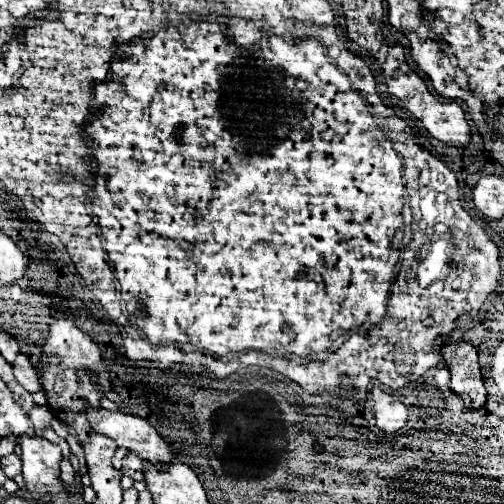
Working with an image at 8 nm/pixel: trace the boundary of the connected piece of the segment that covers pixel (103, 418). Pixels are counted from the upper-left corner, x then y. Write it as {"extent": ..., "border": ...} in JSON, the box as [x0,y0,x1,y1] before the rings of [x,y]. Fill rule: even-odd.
{"extent":[88,408,174,466],"border":[[[88,408],[88,422],[92,430],[110,436],[118,446],[128,448],[130,452],[142,456],[144,460],[156,466],[168,466],[174,458],[168,442],[158,434],[158,430],[140,416],[124,414],[120,410],[94,410]]]}

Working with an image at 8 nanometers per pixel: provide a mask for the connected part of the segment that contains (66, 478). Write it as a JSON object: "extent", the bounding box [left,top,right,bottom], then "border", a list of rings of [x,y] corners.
{"extent":[60,458,76,484],"border":[[[62,458],[62,460],[60,460],[60,480],[62,480],[64,484],[72,484],[72,482],[76,480],[74,468],[72,468],[70,460],[66,460],[66,458]]]}

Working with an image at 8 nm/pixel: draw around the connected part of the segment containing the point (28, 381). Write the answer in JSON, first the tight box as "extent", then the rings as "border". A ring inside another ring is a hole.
{"extent":[14,354,42,392],"border":[[[18,354],[16,362],[14,362],[14,376],[16,376],[16,380],[18,380],[28,392],[38,392],[38,390],[42,390],[38,372],[36,372],[36,368],[32,366],[32,362],[30,362],[30,358],[28,358],[26,354]]]}

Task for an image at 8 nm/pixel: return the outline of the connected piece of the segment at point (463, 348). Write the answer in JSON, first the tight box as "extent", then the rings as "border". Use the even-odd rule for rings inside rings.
{"extent":[442,342,486,408],"border":[[[454,342],[442,346],[442,356],[452,374],[450,388],[456,392],[466,408],[482,408],[486,402],[484,380],[480,374],[478,352],[470,342]]]}

